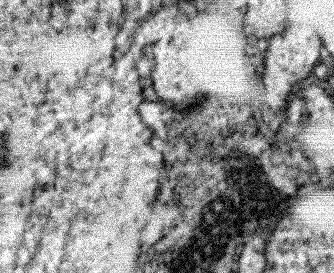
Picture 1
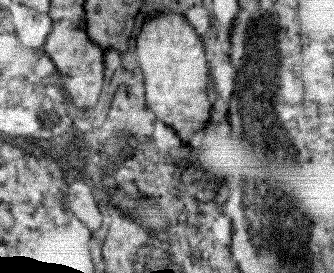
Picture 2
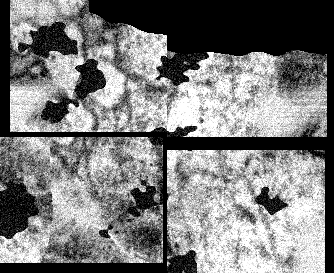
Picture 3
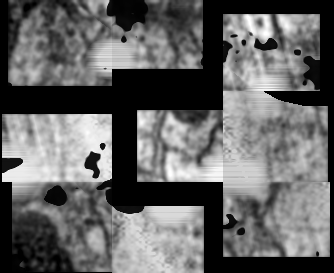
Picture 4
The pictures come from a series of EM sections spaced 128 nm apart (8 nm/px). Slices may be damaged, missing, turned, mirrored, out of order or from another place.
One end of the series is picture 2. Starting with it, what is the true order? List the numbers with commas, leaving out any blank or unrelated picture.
2, 1, 4, 3

